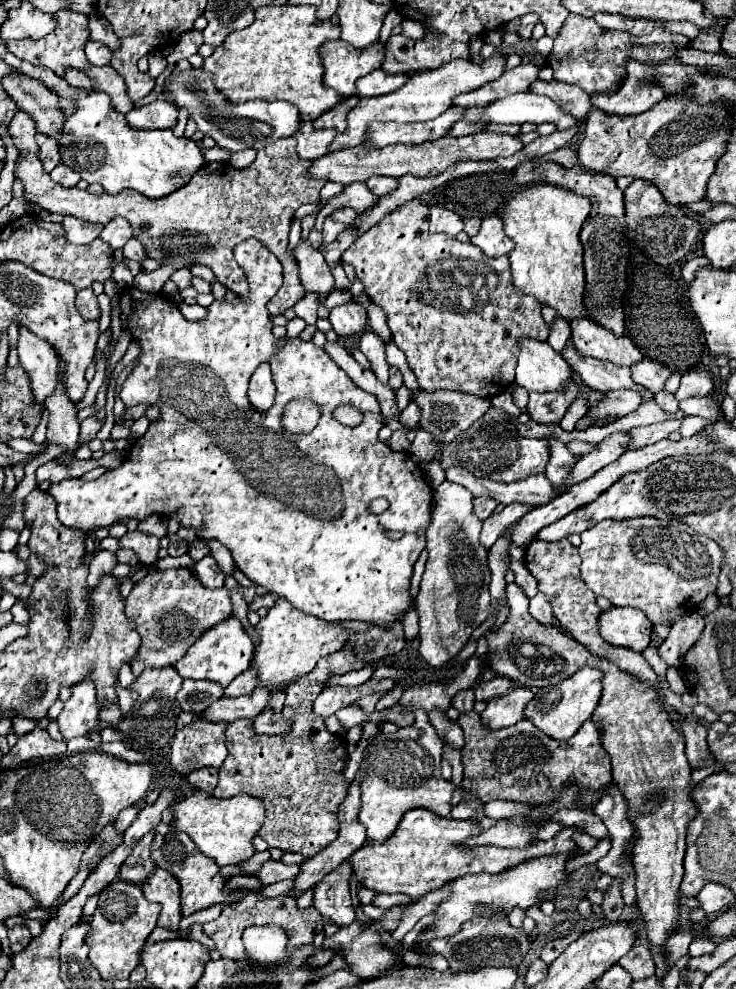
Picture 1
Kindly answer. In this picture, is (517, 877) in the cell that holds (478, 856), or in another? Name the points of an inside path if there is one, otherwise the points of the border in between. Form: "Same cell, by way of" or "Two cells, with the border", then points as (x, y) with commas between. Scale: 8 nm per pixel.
Two cells, with the border (451, 883), (468, 874), (499, 874), (500, 872), (507, 872), (537, 857), (570, 856)

